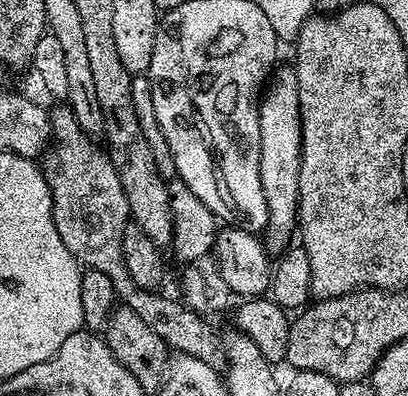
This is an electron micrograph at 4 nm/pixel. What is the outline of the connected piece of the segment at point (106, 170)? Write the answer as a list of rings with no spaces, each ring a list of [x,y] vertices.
[[[68,107],[52,110],[51,144],[43,157],[43,172],[53,200],[55,231],[59,231],[59,239],[63,239],[63,247],[67,247],[67,251],[71,251],[73,258],[85,269],[103,271],[103,275],[111,279],[120,304],[131,307],[131,311],[135,311],[135,315],[139,315],[139,319],[143,319],[143,323],[147,323],[147,327],[151,327],[151,331],[155,331],[155,335],[159,335],[159,339],[163,339],[170,350],[186,353],[195,359],[203,359],[203,363],[207,363],[207,367],[212,369],[224,370],[227,362],[222,334],[217,334],[205,322],[208,320],[203,319],[202,314],[195,312],[180,300],[168,301],[167,298],[160,297],[162,295],[160,292],[135,287],[131,274],[123,263],[123,231],[131,221],[127,195],[123,195],[123,183],[119,183],[119,175],[115,175],[115,167],[111,163],[108,152],[98,142],[97,146],[93,141],[96,140],[79,127],[75,115]]]

